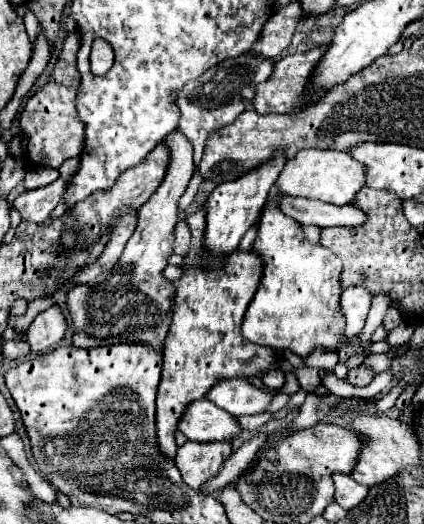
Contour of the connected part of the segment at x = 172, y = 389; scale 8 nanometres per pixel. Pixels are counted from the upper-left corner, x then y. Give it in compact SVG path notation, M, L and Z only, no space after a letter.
M200 207L192 215L186 215L184 221L192 231L192 247L190 253L184 257L182 277L172 281L176 289L176 305L172 325L164 343L162 379L156 399L158 447L170 459L174 459L176 455L174 433L178 419L190 401L202 399L208 393L208 389L212 389L212 385L216 385L220 379L258 375L274 367L276 361L272 349L254 345L246 341L240 333L244 311L248 309L262 277L262 259L252 251L236 249L222 259L220 269L206 269L202 267L202 261L206 257L204 207Z

